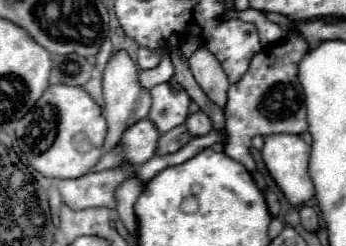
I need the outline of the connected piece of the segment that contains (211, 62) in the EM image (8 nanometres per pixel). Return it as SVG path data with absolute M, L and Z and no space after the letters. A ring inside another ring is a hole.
M198 48L192 58L188 60L190 70L196 78L196 82L200 84L200 88L204 90L204 94L220 108L226 106L228 98L226 98L226 90L228 90L228 78L220 66L220 62L206 50L206 48Z

